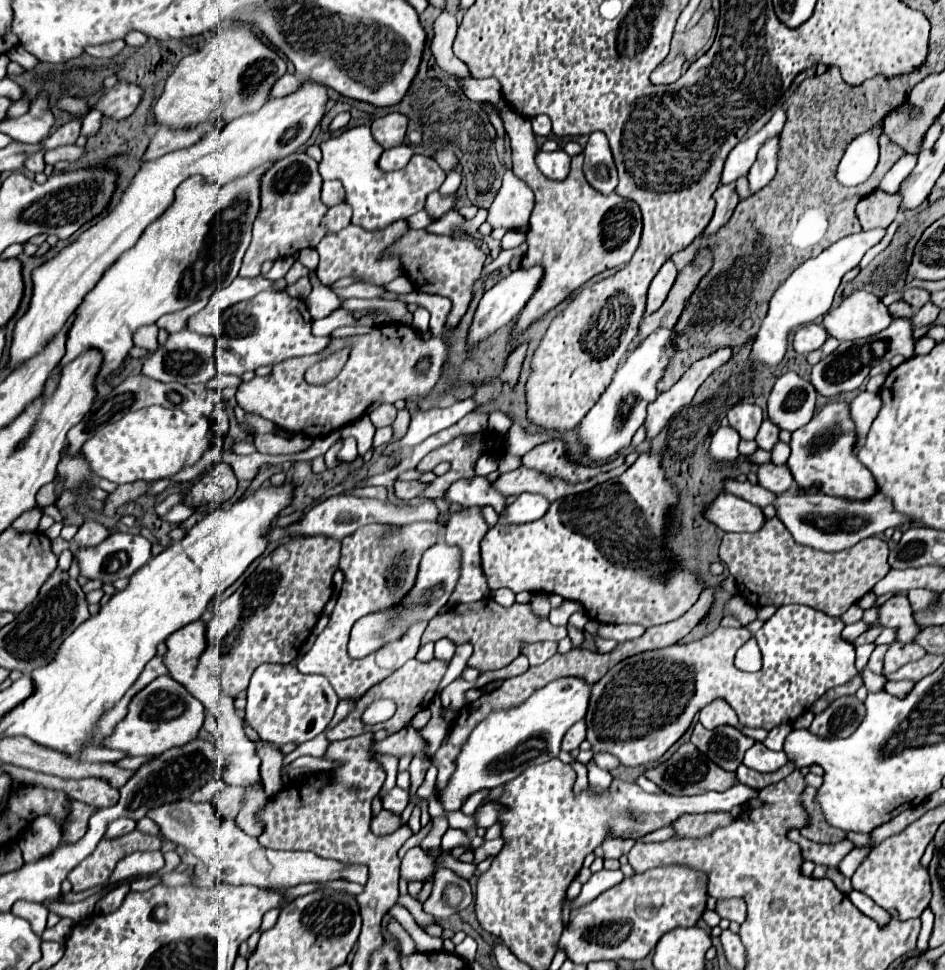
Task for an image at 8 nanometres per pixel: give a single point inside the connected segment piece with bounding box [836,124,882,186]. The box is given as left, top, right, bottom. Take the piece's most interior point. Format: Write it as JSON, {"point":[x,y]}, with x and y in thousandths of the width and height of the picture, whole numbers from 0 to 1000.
{"point":[909,165]}

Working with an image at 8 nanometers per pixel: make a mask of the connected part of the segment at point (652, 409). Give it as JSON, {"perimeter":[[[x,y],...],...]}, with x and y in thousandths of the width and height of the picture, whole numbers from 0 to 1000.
{"perimeter":[[[772,359],[760,361],[756,365],[751,365],[749,369],[743,369],[739,373],[734,373],[726,386],[711,398],[711,402],[696,406],[694,414],[690,414],[690,419],[686,419],[686,429],[684,429],[684,445],[686,452],[692,452],[703,437],[707,437],[707,433],[724,419],[730,416],[730,412],[734,410],[737,402],[741,400],[741,396],[758,381],[762,379],[770,369],[775,367]]]}

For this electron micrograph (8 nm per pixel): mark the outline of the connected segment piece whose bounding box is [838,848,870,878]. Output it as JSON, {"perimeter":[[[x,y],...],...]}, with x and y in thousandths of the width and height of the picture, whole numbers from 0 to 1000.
{"perimeter":[[[914,874],[914,876],[902,876],[889,891],[887,891],[887,897],[893,901],[893,903],[902,903],[906,899],[906,895],[910,893],[910,889],[921,880],[921,874]]]}

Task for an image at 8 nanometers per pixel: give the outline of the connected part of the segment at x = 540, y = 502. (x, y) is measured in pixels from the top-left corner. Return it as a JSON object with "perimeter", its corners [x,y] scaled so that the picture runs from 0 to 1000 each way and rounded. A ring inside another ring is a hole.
{"perimeter":[[[550,509],[544,520],[538,522],[535,532],[529,532],[527,538],[542,538],[542,540],[557,540],[569,536],[578,530],[582,518],[574,509]]]}

